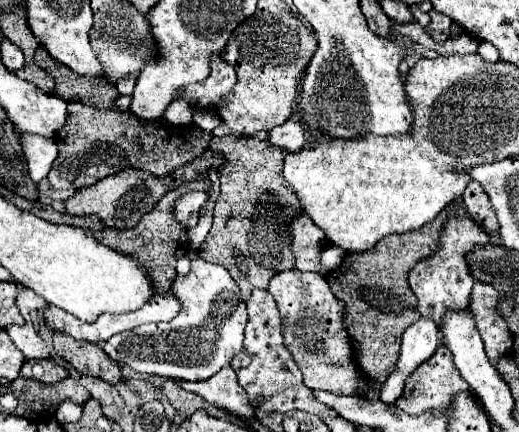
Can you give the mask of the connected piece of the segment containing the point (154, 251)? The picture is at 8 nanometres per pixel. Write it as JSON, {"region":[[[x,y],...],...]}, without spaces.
{"region":[[[202,176],[200,180],[194,182],[184,182],[178,188],[174,188],[172,192],[168,192],[158,204],[156,208],[142,216],[142,220],[130,228],[130,230],[116,230],[116,228],[108,228],[100,218],[96,218],[94,224],[94,236],[98,236],[98,240],[102,240],[106,246],[138,256],[138,262],[146,264],[146,268],[150,270],[150,274],[154,276],[154,288],[156,292],[164,292],[166,288],[170,288],[170,284],[174,282],[176,276],[176,260],[178,260],[178,220],[174,216],[174,204],[180,200],[182,194],[188,191],[204,191],[207,192],[210,184],[208,176]]]}

